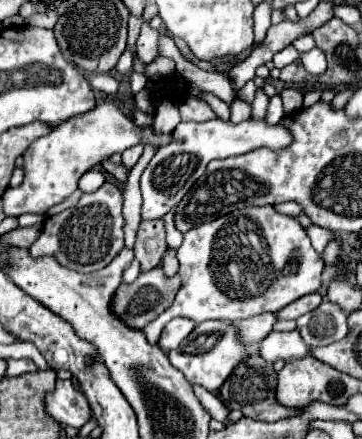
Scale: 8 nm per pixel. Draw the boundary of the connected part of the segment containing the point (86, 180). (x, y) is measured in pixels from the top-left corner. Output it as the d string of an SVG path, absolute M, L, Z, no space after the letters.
M91 169L91 171L87 171L87 173L81 177L79 189L81 189L83 193L93 193L93 191L99 187L99 183L103 183L103 181L105 181L105 175L103 175L101 171L97 171L97 169Z

